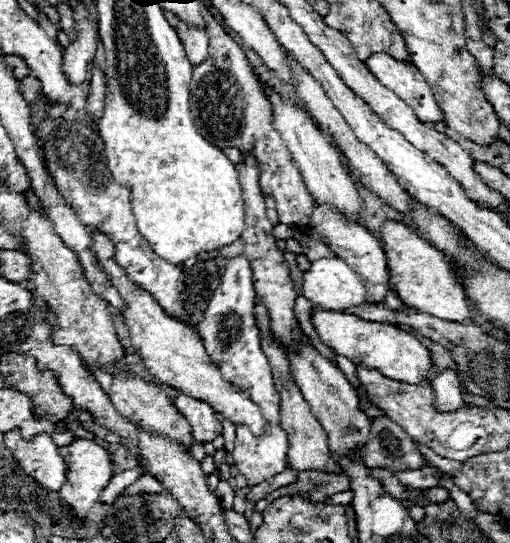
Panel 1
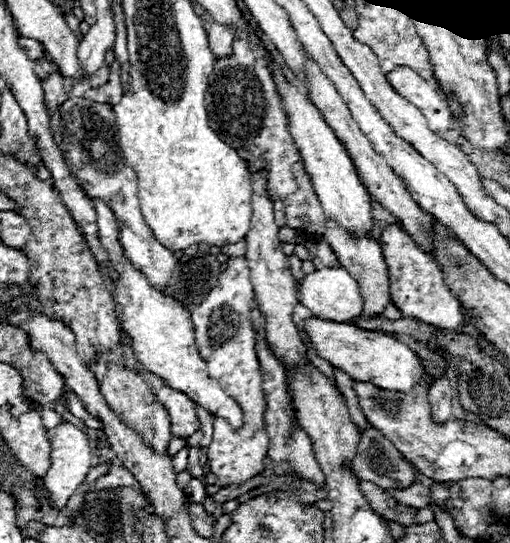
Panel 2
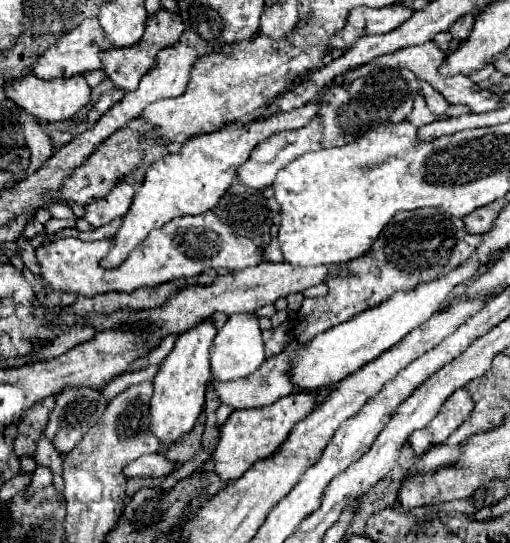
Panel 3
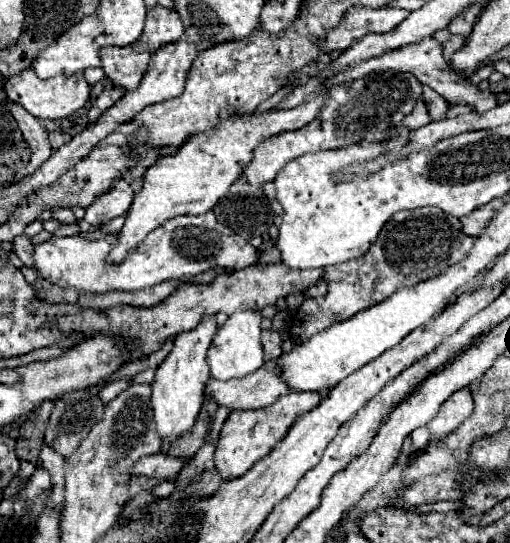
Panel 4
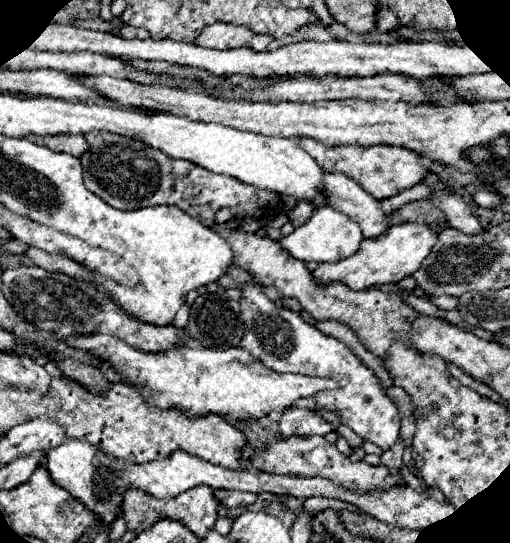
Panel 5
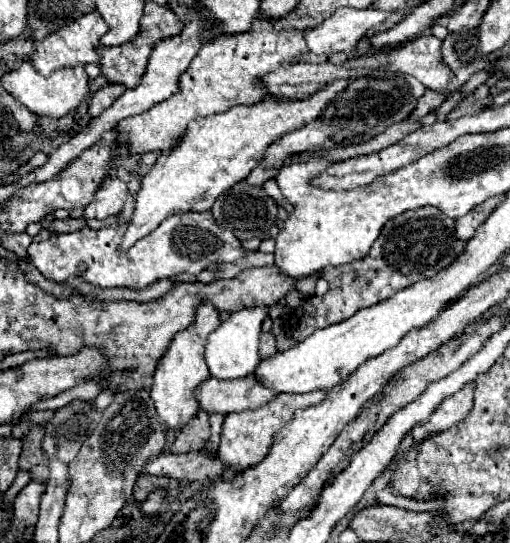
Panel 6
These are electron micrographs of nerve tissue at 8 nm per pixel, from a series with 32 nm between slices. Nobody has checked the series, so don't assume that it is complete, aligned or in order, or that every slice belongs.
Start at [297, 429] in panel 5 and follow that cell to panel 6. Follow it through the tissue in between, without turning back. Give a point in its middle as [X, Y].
[109, 202]

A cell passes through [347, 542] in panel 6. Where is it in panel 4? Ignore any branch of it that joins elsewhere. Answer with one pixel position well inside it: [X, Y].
[355, 542]

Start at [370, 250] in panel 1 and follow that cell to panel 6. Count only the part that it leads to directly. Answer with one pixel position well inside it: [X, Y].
[215, 397]

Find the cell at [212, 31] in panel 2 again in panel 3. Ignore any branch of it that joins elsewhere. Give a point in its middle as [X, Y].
[481, 222]

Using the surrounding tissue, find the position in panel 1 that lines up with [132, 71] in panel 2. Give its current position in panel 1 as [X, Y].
[114, 85]

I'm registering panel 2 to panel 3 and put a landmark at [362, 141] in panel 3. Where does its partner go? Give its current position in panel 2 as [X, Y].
[133, 155]

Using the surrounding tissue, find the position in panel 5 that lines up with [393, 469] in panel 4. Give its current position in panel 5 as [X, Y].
[301, 36]

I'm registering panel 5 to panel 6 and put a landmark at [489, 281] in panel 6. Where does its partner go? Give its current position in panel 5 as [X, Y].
[103, 94]

